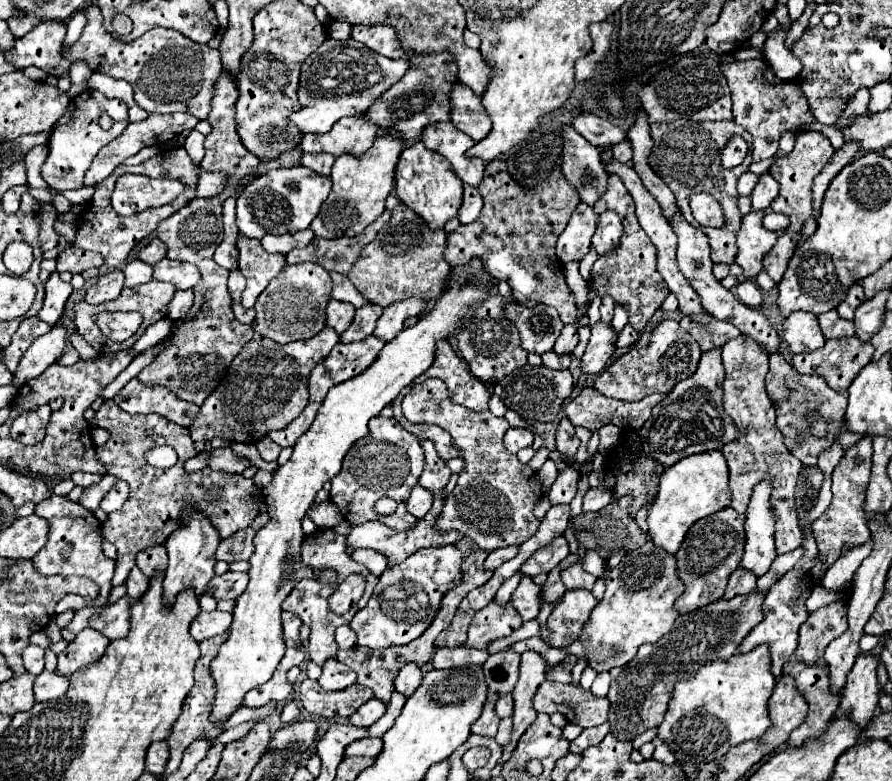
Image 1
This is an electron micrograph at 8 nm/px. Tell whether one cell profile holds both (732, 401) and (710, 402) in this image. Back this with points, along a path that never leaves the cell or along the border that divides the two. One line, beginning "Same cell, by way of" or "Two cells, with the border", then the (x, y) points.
Two cells, with the border (725, 374), (725, 379), (722, 383), (723, 397), (721, 406), (724, 408), (725, 414), (728, 414), (729, 418), (734, 422), (737, 429)

